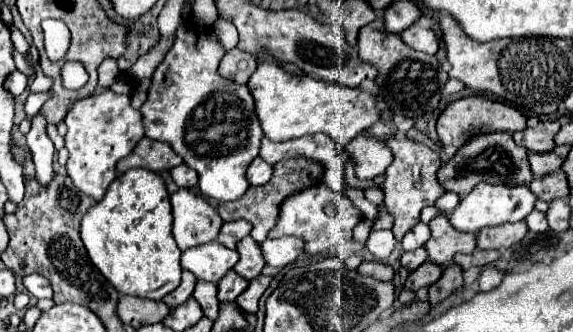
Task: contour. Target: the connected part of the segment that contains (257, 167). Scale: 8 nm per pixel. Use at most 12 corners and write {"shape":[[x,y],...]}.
{"shape":[[262,158],[248,168],[252,186],[262,186],[272,178],[274,168]]}

